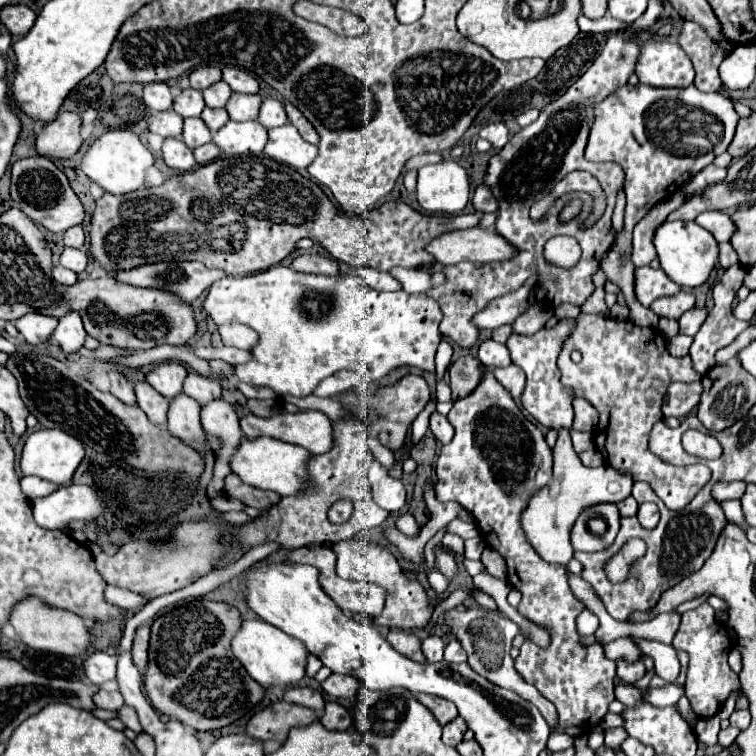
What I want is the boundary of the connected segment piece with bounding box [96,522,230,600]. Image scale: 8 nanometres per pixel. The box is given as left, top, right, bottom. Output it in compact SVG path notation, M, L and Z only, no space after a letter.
M184 522L184 524L180 524L180 526L174 528L174 538L180 540L180 544L174 550L160 548L158 544L146 542L146 540L132 540L132 542L124 544L114 556L106 556L104 552L98 554L96 556L96 568L98 568L100 576L106 580L106 584L112 584L112 586L120 586L120 588L138 592L140 596L152 600L156 596L162 596L162 594L170 594L174 590L180 590L180 588L196 582L204 574L208 574L212 570L212 566L216 564L216 560L224 558L230 552L230 548L220 542L220 536L222 536L222 530L216 524L210 524L210 522Z

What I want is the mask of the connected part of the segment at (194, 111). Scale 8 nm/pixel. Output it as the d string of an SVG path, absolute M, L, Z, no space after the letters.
M188 88L184 90L180 96L174 98L174 110L182 116L182 118L188 118L188 116L200 116L200 112L204 110L204 98L202 98L202 92L200 90L194 90L194 88Z

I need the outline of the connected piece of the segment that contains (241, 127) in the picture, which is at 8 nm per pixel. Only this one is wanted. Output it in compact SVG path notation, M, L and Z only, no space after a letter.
M228 122L212 142L230 156L256 156L264 150L268 134L260 122Z

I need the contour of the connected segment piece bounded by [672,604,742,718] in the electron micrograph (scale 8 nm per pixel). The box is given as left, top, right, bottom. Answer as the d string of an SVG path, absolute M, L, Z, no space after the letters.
M702 604L698 608L682 614L682 622L680 622L680 628L674 636L672 646L676 650L688 652L688 656L690 656L688 678L686 678L686 696L690 700L690 708L692 708L696 718L714 716L724 706L724 702L728 700L728 696L732 692L742 694L738 674L732 672L728 666L728 654L732 650L732 638L728 640L728 630L724 628L724 624L720 624L716 620L714 608L710 604Z

